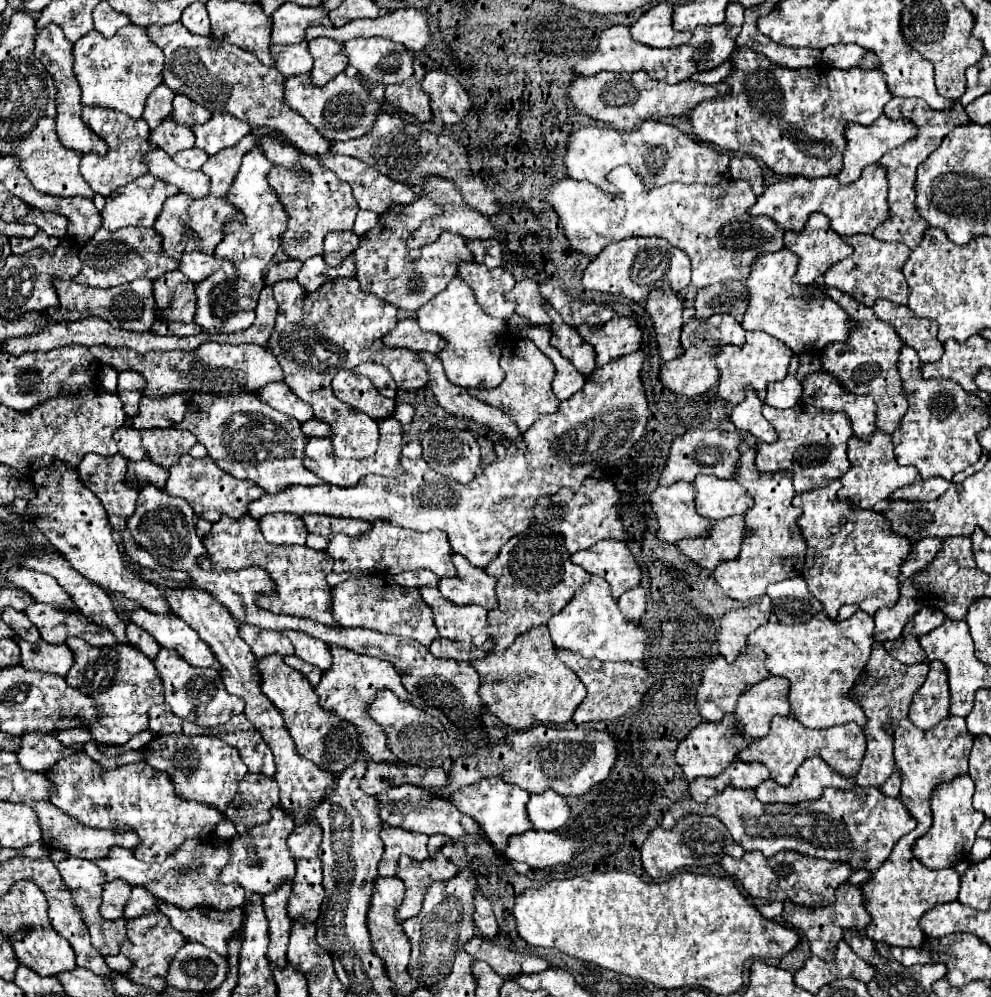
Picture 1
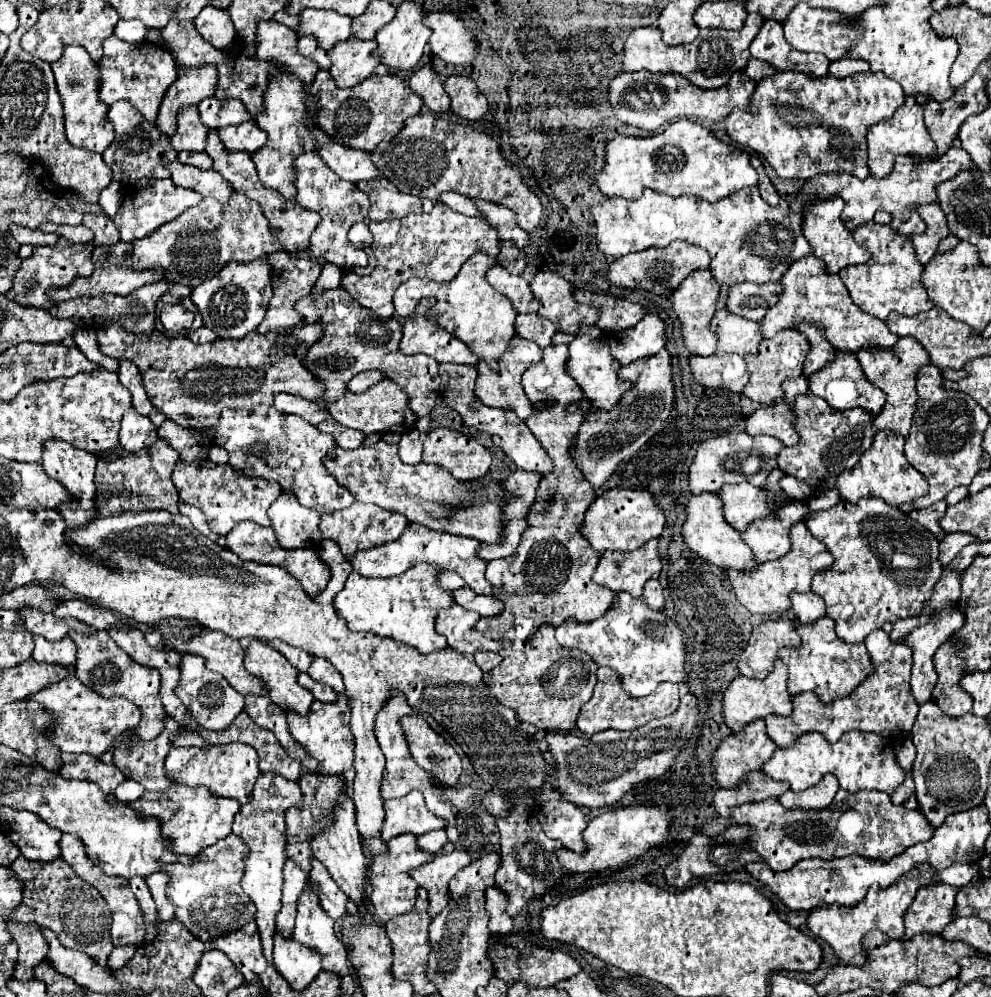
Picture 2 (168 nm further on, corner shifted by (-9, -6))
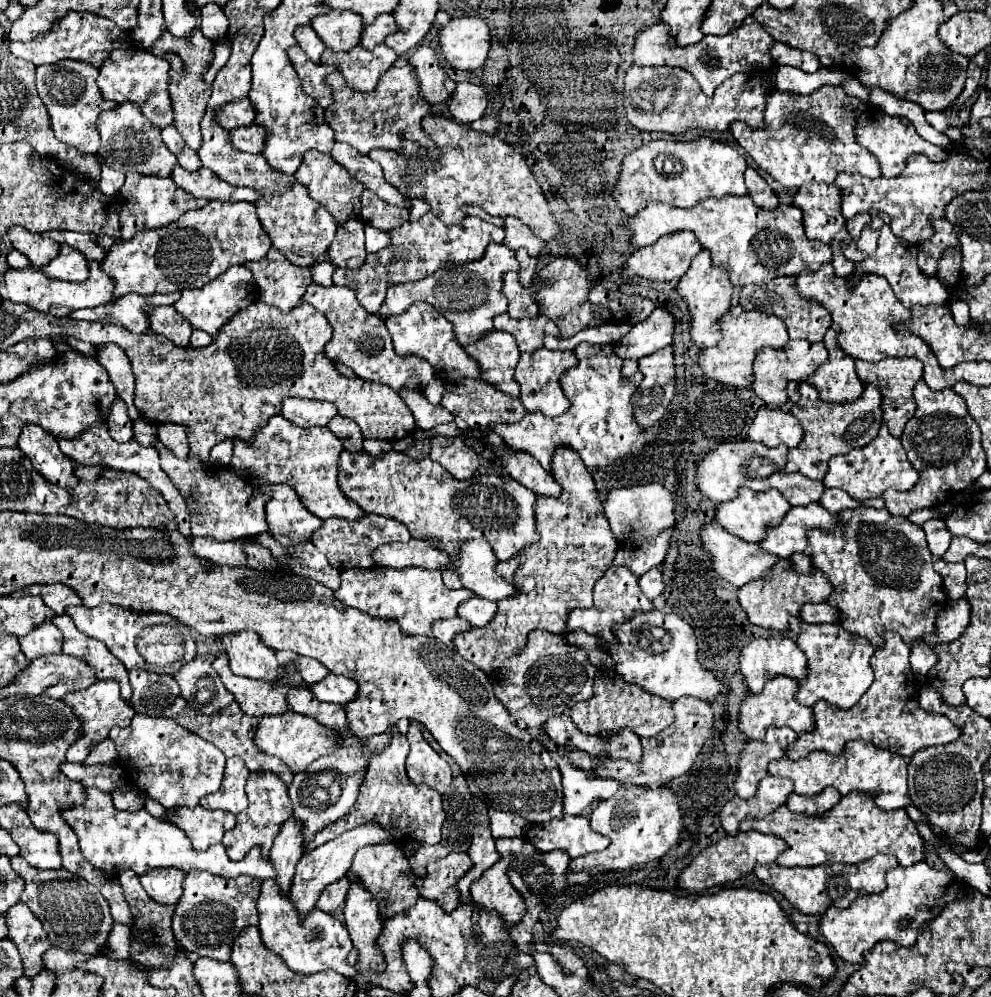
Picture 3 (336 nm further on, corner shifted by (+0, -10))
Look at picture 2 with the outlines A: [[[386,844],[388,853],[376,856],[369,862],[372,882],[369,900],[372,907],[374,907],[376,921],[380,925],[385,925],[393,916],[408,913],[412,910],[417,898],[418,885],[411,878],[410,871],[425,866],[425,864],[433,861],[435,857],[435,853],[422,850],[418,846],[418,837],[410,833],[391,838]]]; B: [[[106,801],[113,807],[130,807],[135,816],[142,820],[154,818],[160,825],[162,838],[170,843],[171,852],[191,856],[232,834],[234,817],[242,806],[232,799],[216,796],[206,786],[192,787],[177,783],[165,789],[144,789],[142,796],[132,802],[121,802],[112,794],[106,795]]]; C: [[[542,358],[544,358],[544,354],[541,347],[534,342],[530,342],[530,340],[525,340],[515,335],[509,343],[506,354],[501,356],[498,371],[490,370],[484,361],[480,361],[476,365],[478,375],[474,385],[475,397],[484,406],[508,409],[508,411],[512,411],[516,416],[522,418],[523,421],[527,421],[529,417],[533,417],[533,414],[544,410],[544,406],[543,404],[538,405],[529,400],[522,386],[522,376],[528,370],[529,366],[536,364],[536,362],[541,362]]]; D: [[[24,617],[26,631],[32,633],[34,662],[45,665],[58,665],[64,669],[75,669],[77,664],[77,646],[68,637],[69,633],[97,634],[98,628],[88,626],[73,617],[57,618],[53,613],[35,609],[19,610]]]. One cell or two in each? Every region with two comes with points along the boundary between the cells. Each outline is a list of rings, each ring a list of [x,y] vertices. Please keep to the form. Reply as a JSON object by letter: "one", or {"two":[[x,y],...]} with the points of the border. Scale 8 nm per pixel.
{"A":"one","B":"one","C":"one","D":{"two":[[33,636],[40,634],[50,641],[58,641],[63,637],[67,637]]}}

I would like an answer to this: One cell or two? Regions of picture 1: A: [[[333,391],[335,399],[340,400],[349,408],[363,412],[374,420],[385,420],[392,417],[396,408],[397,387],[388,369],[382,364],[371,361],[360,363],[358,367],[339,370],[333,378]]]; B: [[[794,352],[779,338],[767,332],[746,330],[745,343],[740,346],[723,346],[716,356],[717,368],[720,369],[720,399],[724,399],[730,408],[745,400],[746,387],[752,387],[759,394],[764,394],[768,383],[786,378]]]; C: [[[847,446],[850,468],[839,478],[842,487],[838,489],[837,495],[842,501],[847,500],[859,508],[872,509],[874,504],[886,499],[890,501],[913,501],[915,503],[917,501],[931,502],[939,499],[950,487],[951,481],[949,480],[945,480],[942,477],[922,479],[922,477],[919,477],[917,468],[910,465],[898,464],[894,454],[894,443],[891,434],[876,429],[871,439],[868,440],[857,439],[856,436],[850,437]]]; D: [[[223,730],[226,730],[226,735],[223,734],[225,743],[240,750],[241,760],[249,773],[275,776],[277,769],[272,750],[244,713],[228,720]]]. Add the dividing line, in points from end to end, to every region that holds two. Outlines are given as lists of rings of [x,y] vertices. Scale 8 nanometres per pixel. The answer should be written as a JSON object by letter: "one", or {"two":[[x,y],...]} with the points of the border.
{"A":{"two":[[351,370],[357,374],[364,375],[383,395],[394,399]]},"B":"one","C":{"two":[[918,476],[912,483],[899,487],[886,498]]},"D":"one"}

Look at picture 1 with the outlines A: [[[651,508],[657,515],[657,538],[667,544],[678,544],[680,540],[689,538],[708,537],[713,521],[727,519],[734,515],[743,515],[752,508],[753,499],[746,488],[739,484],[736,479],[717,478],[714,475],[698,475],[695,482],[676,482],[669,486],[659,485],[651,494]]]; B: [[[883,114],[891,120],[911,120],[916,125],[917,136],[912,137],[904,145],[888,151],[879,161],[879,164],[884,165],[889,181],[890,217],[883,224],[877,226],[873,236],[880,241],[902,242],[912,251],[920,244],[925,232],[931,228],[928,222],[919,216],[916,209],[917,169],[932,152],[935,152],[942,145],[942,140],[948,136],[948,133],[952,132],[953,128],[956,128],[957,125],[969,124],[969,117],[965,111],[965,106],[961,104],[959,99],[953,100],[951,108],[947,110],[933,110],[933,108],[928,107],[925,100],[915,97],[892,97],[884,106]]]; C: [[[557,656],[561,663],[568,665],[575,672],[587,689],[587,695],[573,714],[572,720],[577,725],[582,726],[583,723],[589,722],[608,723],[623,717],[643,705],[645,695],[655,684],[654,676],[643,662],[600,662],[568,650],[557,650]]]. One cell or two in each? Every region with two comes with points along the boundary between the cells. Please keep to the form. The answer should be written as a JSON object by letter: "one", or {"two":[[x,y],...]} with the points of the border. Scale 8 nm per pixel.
{"A":{"two":[[693,483],[696,492],[694,496],[695,510],[712,521]]},"B":"one","C":"one"}

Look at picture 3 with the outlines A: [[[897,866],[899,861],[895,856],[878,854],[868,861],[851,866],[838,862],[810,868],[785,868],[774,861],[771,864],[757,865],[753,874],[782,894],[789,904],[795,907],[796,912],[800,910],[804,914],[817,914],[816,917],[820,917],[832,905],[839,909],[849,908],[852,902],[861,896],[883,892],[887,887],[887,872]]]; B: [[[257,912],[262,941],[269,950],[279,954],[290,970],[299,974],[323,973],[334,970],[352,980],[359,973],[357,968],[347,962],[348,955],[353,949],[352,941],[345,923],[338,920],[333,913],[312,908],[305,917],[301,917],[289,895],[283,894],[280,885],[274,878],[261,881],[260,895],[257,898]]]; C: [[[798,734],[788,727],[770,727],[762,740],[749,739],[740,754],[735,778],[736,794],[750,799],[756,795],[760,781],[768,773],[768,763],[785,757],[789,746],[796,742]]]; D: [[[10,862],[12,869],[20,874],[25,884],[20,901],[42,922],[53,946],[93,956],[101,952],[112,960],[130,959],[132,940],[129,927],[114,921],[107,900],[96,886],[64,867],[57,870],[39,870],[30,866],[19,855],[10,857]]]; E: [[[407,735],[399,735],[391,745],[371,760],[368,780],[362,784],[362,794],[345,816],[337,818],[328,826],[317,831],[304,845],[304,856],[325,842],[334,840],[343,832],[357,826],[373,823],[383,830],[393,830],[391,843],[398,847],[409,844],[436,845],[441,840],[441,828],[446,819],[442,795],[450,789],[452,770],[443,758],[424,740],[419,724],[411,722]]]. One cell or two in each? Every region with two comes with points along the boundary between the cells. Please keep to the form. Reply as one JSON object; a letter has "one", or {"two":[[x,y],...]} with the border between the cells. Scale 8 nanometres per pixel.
{"A":"one","B":"one","C":"one","D":{"two":[[114,921],[107,936],[100,951]]},"E":{"two":[[406,735],[408,752],[404,765],[407,777],[416,785],[431,786],[441,795]]}}

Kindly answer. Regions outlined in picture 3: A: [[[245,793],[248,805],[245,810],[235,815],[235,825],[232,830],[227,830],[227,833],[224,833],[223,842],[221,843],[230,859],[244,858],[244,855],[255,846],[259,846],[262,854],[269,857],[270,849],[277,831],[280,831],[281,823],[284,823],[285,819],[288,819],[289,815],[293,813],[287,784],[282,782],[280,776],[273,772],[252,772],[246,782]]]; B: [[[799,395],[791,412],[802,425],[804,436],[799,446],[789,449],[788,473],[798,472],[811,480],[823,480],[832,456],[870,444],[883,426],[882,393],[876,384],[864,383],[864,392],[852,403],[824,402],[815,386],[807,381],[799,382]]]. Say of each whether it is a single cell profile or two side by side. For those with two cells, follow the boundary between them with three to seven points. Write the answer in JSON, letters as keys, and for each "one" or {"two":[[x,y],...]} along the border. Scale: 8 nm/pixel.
{"A":"one","B":"one"}

